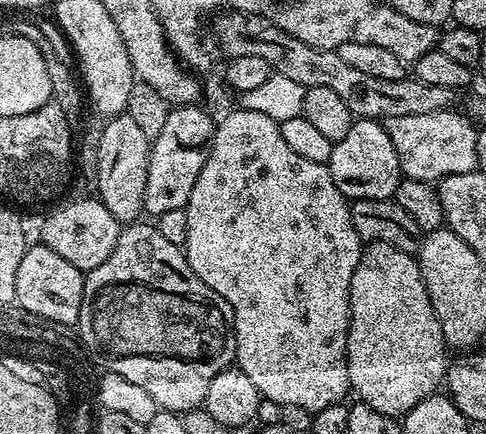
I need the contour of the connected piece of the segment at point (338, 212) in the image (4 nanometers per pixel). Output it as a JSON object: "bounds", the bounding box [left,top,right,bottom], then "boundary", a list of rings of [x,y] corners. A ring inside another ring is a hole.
{"bounds":[182,107,362,414],"boundary":[[[237,107],[236,112],[232,112],[224,121],[215,125],[212,133],[210,147],[208,149],[208,157],[205,164],[201,168],[201,172],[197,175],[197,181],[194,182],[193,189],[190,190],[188,204],[185,205],[184,213],[186,214],[186,242],[182,245],[184,249],[184,257],[188,259],[188,264],[192,268],[192,275],[208,286],[210,290],[217,292],[224,300],[225,305],[230,309],[230,323],[233,333],[236,337],[236,359],[235,363],[246,374],[246,378],[250,378],[250,382],[254,382],[254,386],[258,389],[261,397],[265,400],[272,400],[276,404],[285,404],[286,406],[302,406],[302,410],[313,414],[320,412],[326,406],[334,406],[341,403],[345,399],[344,395],[349,395],[350,385],[348,383],[348,323],[350,322],[350,282],[354,278],[354,270],[360,261],[360,253],[362,251],[362,241],[358,230],[354,230],[354,222],[350,218],[350,204],[342,193],[338,190],[338,186],[334,186],[334,178],[330,174],[327,164],[319,164],[318,162],[309,162],[306,158],[301,158],[299,154],[294,154],[294,150],[290,150],[290,146],[286,146],[286,141],[282,139],[282,130],[279,123],[274,118],[268,118],[265,114],[258,114],[254,110],[246,110]]]}

